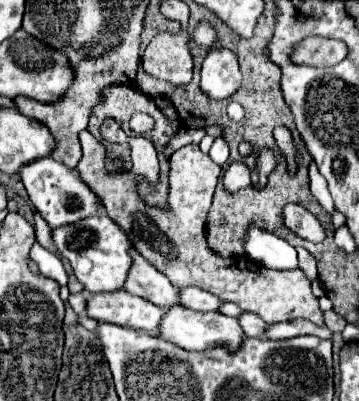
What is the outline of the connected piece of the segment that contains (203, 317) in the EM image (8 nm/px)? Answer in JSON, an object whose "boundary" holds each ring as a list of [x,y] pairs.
{"boundary":[[[174,306],[174,308],[164,308],[160,322],[162,322],[158,326],[160,338],[184,350],[206,350],[210,346],[220,346],[220,344],[234,350],[242,342],[242,328],[238,326],[238,320],[230,316],[222,316],[218,312],[194,312],[182,306],[178,308]]]}

